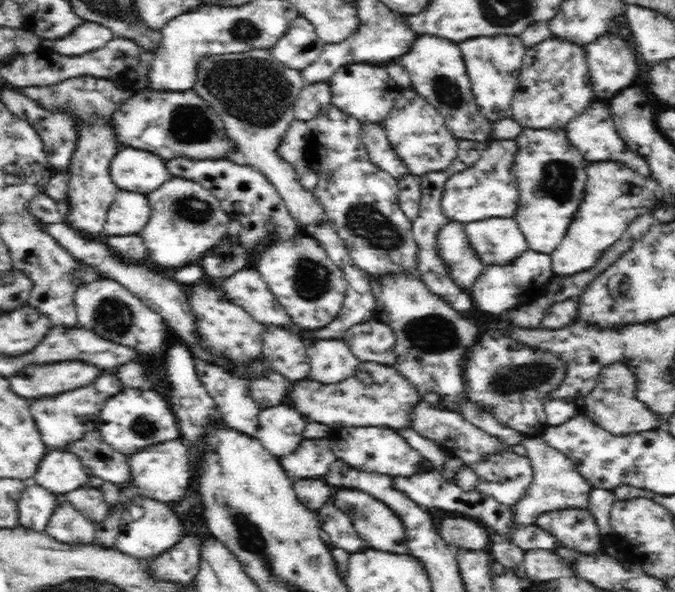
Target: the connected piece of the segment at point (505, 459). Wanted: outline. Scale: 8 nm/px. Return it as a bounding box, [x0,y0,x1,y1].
[472,447,534,506]

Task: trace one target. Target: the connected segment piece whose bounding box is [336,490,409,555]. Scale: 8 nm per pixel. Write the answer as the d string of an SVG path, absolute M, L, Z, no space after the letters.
M342 490L336 496L336 506L350 514L349 517L354 522L354 528L366 542L364 548L376 548L376 550L384 550L384 552L388 550L396 555L409 555L404 521L392 508L388 508L386 503L376 500L376 497L366 494L366 492L360 492L360 490Z

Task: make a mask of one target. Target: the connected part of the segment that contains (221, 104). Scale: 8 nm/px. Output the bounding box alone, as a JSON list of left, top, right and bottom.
[194,49,328,231]

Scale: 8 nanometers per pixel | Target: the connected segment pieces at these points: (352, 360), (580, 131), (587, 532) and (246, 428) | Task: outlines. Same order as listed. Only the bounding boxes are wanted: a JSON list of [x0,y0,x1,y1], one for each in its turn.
[[307,339,362,383],[565,102,651,176],[533,510,604,554],[194,357,262,437]]

